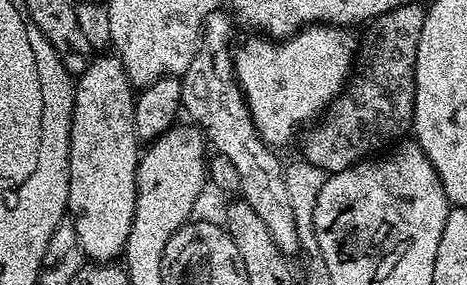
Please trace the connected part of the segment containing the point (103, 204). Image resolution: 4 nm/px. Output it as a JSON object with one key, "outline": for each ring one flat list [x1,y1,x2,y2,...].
{"outline":[[97,56,90,61,88,68,80,74,80,76,76,79,75,82,75,93,73,96,73,123,71,124,71,136,69,137,69,205,67,207,68,217,71,219,73,223,73,227,75,228,75,232,79,236,79,244,83,248,83,252,85,253,85,258,92,260,97,264,109,264,114,260,120,259,122,257,125,245,127,244,127,236,131,232,131,220,135,216,135,200,137,199,137,160,139,157,139,139,137,137,137,133,135,132,135,124,133,123,133,104,135,101,135,87,133,87,129,82,129,77,127,76,127,72,121,66,121,59,116,56,110,56,110,58,101,58,105,56]]}

